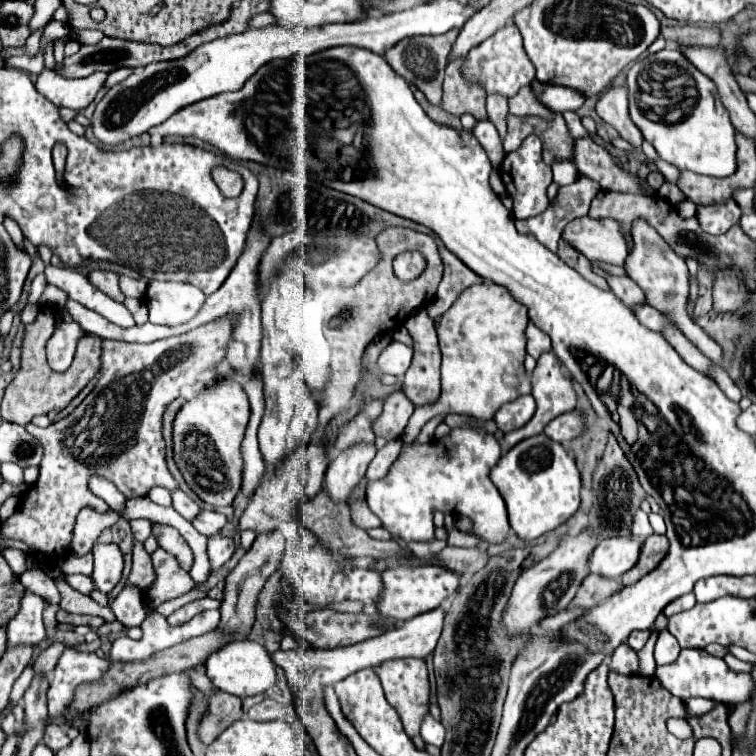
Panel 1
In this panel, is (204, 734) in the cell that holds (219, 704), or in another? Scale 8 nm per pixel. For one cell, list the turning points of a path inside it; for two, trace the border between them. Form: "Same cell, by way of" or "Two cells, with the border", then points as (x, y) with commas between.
Same cell, by way of (215, 719)

